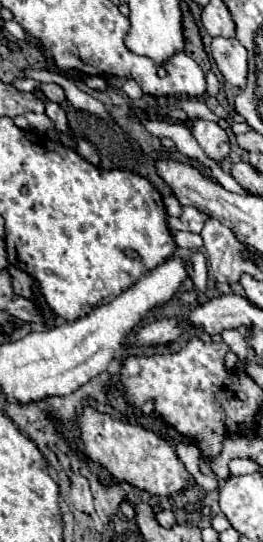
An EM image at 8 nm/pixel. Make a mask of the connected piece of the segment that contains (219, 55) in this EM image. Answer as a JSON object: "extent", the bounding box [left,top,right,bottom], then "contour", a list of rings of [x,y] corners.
{"extent":[211,38,247,88],"contour":[[[213,38],[211,42],[211,56],[217,64],[217,68],[221,70],[223,78],[237,86],[243,88],[245,86],[245,78],[247,78],[247,50],[245,46],[235,40],[235,38]]]}

